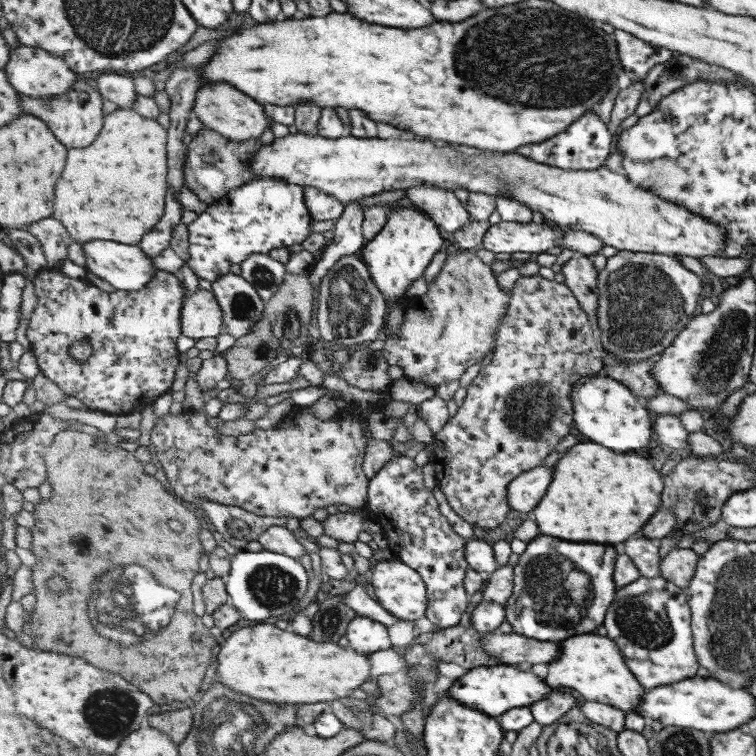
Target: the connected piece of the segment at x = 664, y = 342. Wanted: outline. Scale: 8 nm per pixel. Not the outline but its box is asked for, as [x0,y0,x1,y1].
[596,251,703,360]

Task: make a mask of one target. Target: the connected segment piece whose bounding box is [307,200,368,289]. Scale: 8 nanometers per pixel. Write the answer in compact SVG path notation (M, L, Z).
M359 201L346 204L343 216L335 223L333 241L322 250L315 264L308 270L315 289L320 288L324 278L330 274L340 258L361 252L367 244L363 230L367 208L361 208Z

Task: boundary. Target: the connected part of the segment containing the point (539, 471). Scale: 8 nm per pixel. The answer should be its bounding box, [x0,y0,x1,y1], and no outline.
[508,466,555,513]

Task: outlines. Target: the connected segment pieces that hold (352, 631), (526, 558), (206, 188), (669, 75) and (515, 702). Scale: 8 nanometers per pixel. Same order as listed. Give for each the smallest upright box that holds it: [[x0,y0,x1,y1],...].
[[346,615,393,654],[505,533,618,643],[184,127,265,206],[636,54,737,116],[448,665,554,716]]

